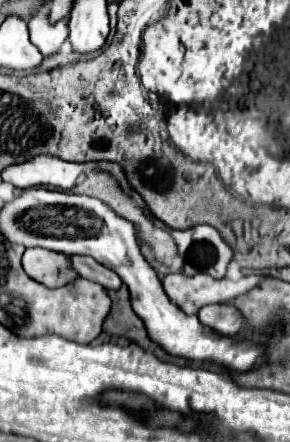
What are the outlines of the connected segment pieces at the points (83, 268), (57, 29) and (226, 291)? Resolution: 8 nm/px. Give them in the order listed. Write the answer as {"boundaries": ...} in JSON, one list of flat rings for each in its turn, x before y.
{"boundaries":[[[71,256,71,260,73,260,73,268,79,272,81,278,97,282,97,284,105,286,107,290,119,290,121,288,121,284,123,284,121,278,113,270,95,262,91,256]],[[35,16,29,20,29,34,31,34,31,42,39,48,39,52,43,56,51,56,57,54,61,44,67,40,67,22,57,22,57,24,49,24,47,16]],[[169,274,161,282,165,294,177,306,183,306,187,300,193,300,197,304,197,308,201,308,201,306,213,304,213,302,235,300,237,296,251,292,263,280,265,280,265,276,245,276,237,282,233,282,227,278,215,280,207,274,197,274,193,278,187,278,183,274]]]}

